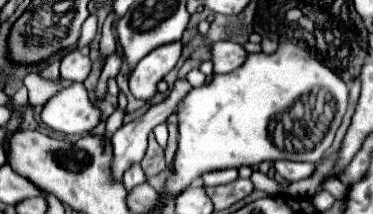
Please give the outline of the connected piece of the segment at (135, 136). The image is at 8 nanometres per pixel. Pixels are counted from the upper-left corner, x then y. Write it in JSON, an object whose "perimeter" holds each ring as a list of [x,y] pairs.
{"perimeter":[[[176,79],[170,89],[170,95],[152,105],[142,117],[122,125],[112,137],[112,179],[120,181],[130,165],[140,163],[146,153],[146,137],[158,125],[166,123],[170,115],[178,111],[178,103],[182,103],[182,95],[192,91],[192,85],[186,79]]]}

